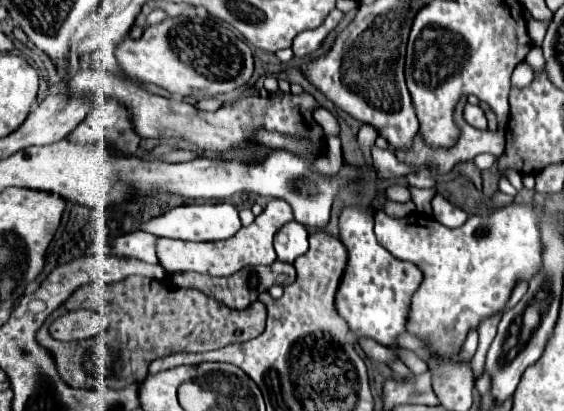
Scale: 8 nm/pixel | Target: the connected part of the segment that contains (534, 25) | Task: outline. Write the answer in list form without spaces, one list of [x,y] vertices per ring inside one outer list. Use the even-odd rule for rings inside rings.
[[[533,19],[533,21],[527,25],[527,29],[529,29],[529,37],[533,39],[533,43],[535,43],[535,45],[541,45],[541,43],[543,43],[543,37],[545,37],[545,25],[543,25],[541,21]]]

